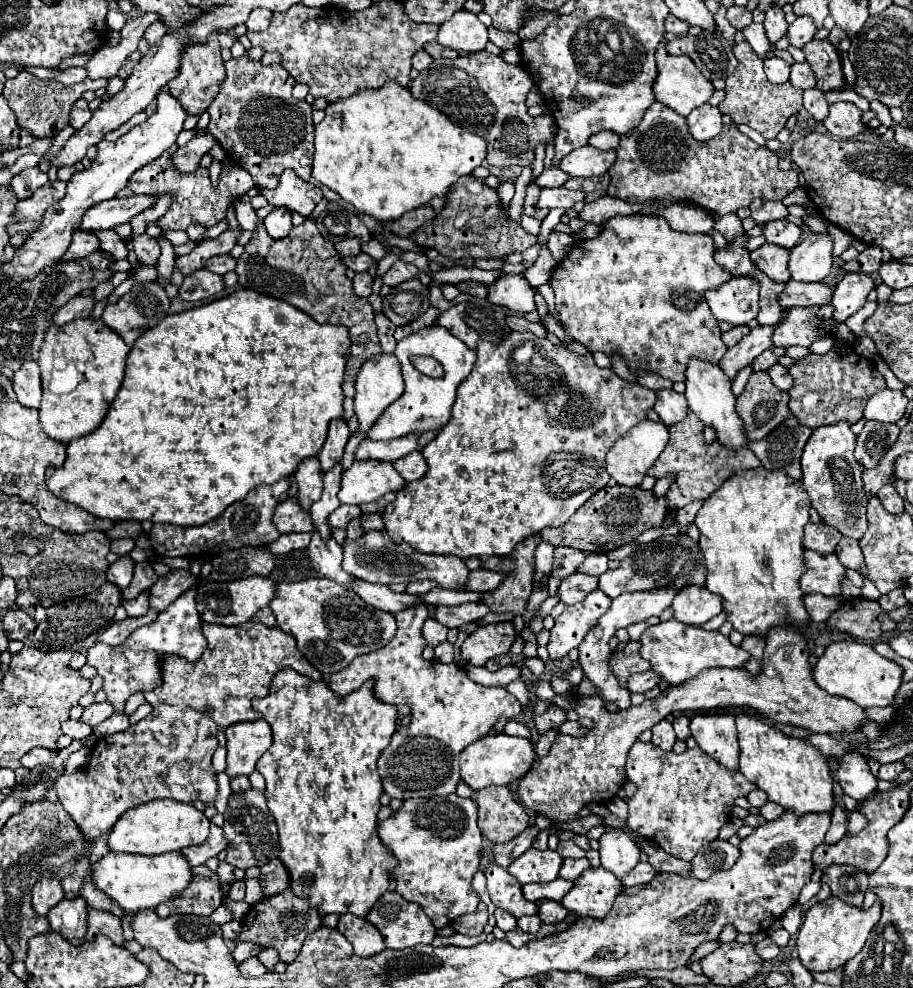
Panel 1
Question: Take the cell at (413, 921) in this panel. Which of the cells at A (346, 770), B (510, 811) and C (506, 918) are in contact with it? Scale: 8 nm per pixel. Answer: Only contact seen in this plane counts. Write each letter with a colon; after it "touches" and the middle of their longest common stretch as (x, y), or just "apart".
A: touches (377, 901)
B: apart
C: apart

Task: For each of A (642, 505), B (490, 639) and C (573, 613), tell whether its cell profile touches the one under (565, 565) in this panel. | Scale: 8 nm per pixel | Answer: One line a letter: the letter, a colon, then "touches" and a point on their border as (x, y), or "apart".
A: touches (571, 547)
B: apart
C: apart

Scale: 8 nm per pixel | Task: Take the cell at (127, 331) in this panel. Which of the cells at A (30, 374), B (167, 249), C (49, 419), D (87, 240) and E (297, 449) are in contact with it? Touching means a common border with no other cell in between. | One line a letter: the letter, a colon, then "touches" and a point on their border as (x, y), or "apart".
A: apart
B: touches (159, 284)
C: touches (115, 332)
D: apart
E: touches (150, 328)

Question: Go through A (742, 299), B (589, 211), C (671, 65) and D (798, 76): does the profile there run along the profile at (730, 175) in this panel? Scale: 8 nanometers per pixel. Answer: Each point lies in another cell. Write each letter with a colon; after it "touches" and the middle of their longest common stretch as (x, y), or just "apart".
A: apart
B: touches (625, 201)
C: touches (670, 108)
D: apart

